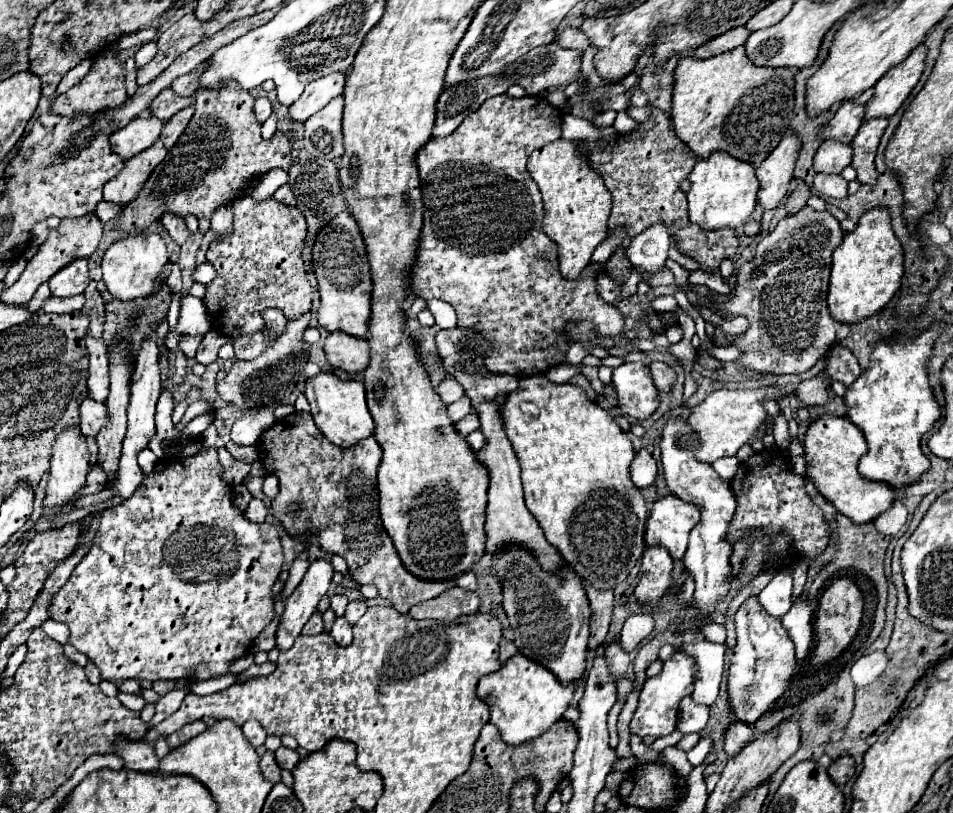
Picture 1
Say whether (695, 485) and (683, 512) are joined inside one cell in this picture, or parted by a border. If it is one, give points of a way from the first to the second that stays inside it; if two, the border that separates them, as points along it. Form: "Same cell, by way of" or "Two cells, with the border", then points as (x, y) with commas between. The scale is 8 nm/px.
Two cells, with the border (671, 493), (684, 500), (684, 502), (696, 506), (701, 514), (700, 521), (690, 532), (688, 549), (683, 560)

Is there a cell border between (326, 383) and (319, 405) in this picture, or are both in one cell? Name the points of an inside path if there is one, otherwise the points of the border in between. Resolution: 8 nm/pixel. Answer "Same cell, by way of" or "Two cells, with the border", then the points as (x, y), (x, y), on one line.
Same cell, by way of (320, 387)

